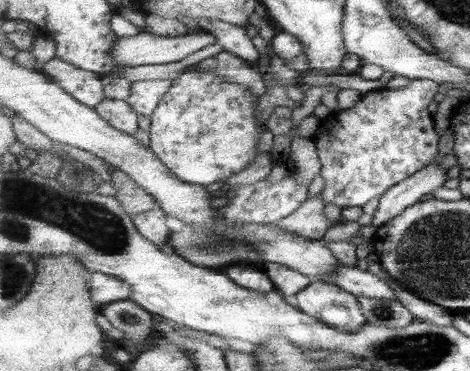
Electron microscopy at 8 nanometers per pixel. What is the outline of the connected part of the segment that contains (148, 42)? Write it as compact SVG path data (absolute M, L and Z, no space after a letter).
M202 28L180 35L178 38L166 38L143 30L138 35L134 35L134 37L118 37L118 41L116 41L116 45L114 45L114 49L112 49L112 53L110 54L112 54L114 62L120 63L120 66L130 68L150 64L180 62L214 44L216 44L216 35Z

